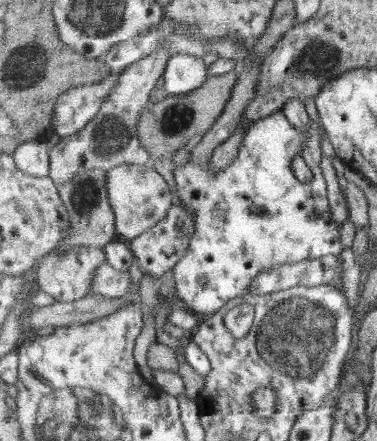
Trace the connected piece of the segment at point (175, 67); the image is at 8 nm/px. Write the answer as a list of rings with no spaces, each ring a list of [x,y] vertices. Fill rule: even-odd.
[[[179,54],[167,63],[161,86],[168,95],[185,96],[192,93],[209,78],[210,59]]]

